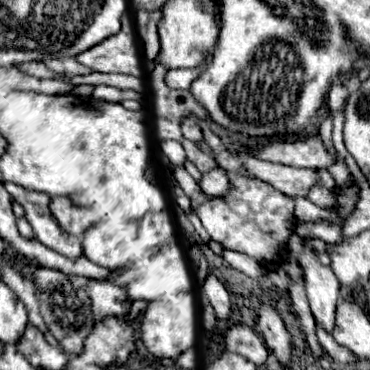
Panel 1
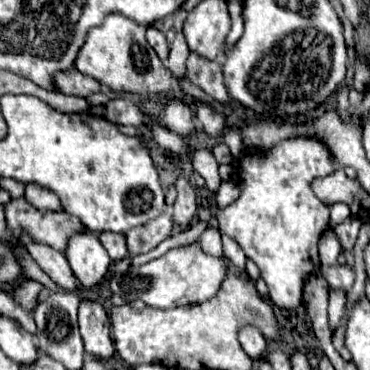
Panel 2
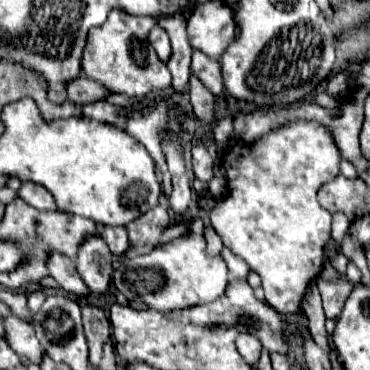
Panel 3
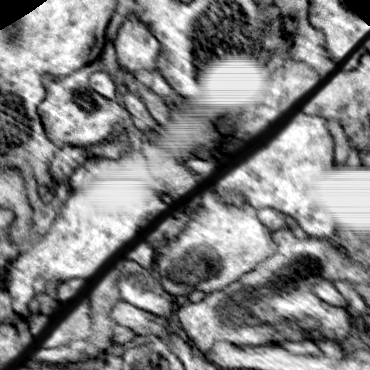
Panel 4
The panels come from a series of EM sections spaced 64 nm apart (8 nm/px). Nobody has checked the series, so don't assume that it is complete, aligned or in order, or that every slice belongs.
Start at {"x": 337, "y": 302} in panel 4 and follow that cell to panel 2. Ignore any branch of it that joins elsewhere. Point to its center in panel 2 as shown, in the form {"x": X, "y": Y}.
{"x": 254, "y": 342}

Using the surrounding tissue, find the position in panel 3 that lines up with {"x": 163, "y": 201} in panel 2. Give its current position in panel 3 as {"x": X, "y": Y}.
{"x": 160, "y": 197}

